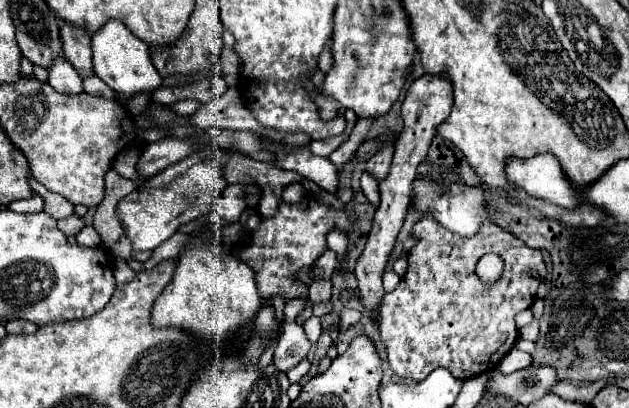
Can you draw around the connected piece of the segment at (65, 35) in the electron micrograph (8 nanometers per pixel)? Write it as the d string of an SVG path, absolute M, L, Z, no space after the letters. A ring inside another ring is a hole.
M62 23L62 47L64 47L64 57L76 67L76 71L82 77L92 77L94 67L92 67L92 49L90 49L90 37L84 29Z

